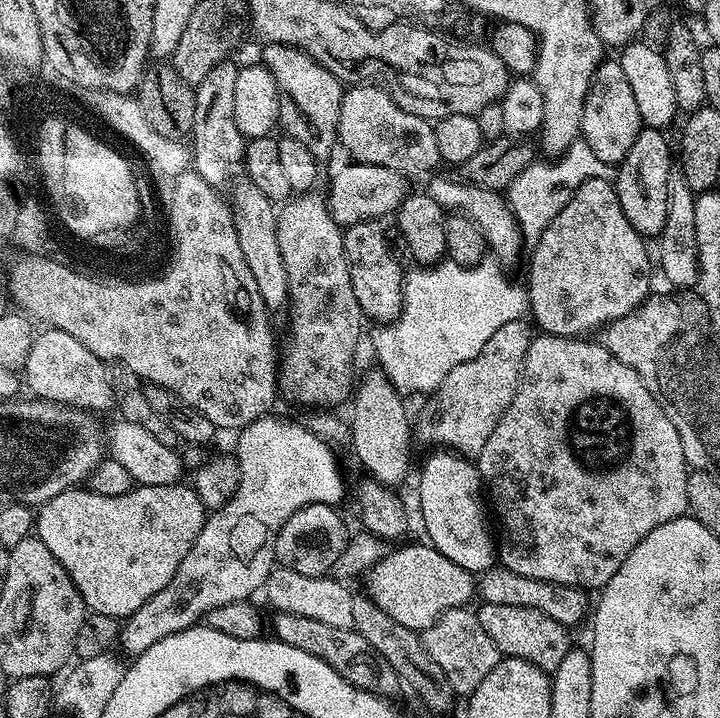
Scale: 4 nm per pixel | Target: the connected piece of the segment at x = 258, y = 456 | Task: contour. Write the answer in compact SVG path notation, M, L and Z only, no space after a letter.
M269 414L239 429L237 436L240 437L236 440L234 455L240 461L238 490L234 498L226 502L226 506L215 509L205 519L194 546L190 546L190 554L186 554L186 558L182 558L182 566L174 570L174 578L170 578L170 582L166 582L166 586L158 590L154 598L147 600L120 624L118 648L128 658L141 656L150 650L150 646L154 646L154 642L203 621L205 614L214 610L214 606L226 606L226 602L255 597L255 592L259 593L263 589L277 563L276 539L282 526L286 526L286 518L311 504L339 505L339 500L344 496L344 484L340 481L340 472L332 457L333 449L303 423L291 424L288 420L279 420L276 414Z

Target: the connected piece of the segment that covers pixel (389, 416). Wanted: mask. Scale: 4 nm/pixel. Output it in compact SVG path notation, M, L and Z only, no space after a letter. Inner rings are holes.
M379 370L359 377L354 388L352 420L350 419L350 445L356 451L367 475L380 484L396 486L408 476L408 451L411 450L412 428L408 425L405 397L397 392L387 376Z

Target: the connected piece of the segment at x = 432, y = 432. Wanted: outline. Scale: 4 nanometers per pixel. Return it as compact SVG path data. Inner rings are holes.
M527 319L506 322L498 326L490 342L482 346L482 354L478 354L478 358L462 362L462 366L454 366L454 370L450 370L450 374L446 374L444 381L431 393L429 400L432 401L428 404L429 438L465 458L479 457L494 426L498 426L498 418L502 418L514 398L533 335L533 325Z

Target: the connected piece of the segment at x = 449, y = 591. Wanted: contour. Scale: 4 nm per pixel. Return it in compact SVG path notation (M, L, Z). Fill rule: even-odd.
M405 543L393 547L388 555L383 556L366 573L369 586L366 588L367 593L377 606L390 614L394 622L399 622L417 634L434 626L442 614L465 607L469 603L467 600L471 596L475 597L478 592L478 580L473 573L462 570L458 562L450 562L450 558L433 548L431 543L423 543ZM404 546L405 548L400 548Z

